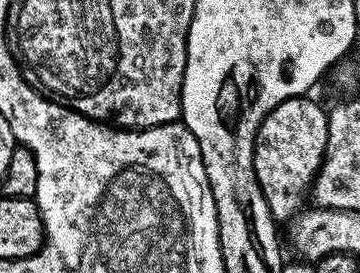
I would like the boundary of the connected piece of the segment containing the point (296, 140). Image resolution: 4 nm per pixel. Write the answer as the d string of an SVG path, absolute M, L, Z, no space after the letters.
M304 95L301 97L290 97L285 99L277 107L273 107L273 111L269 111L269 115L265 115L265 119L261 123L261 127L255 136L255 150L253 151L253 167L257 175L257 183L261 187L261 191L265 195L265 203L269 203L269 211L275 216L276 222L287 223L296 213L304 208L305 202L308 200L309 190L315 180L316 175L319 174L319 168L323 166L323 156L325 155L325 147L327 146L327 115L328 110L322 109L315 101L310 101L310 96Z

